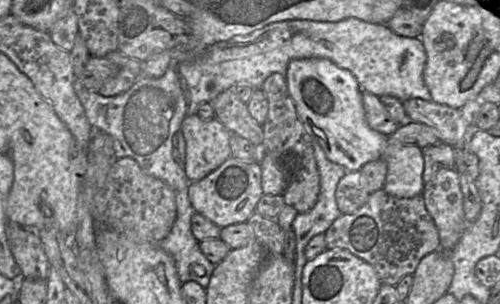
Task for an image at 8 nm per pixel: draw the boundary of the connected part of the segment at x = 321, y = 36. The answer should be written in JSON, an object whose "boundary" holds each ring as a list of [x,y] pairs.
{"boundary":[[[357,18],[338,22],[312,20],[286,20],[275,22],[246,35],[237,35],[229,40],[217,42],[205,51],[187,61],[174,62],[159,78],[137,76],[132,87],[122,94],[105,97],[96,91],[89,91],[75,79],[75,91],[84,108],[88,122],[96,131],[109,135],[114,144],[117,159],[129,157],[135,160],[143,172],[164,181],[175,193],[176,219],[168,235],[159,242],[159,247],[174,260],[182,284],[195,281],[207,288],[216,265],[201,252],[199,242],[191,231],[191,217],[194,209],[188,198],[188,181],[184,169],[172,157],[172,138],[181,130],[183,120],[196,114],[201,104],[210,102],[221,92],[236,85],[248,85],[261,89],[264,81],[273,73],[286,75],[289,62],[294,59],[326,58],[338,67],[350,71],[363,90],[381,97],[389,95],[402,102],[410,98],[431,101],[431,93],[424,81],[427,54],[421,38],[408,38],[394,33],[386,24],[369,23]]]}

